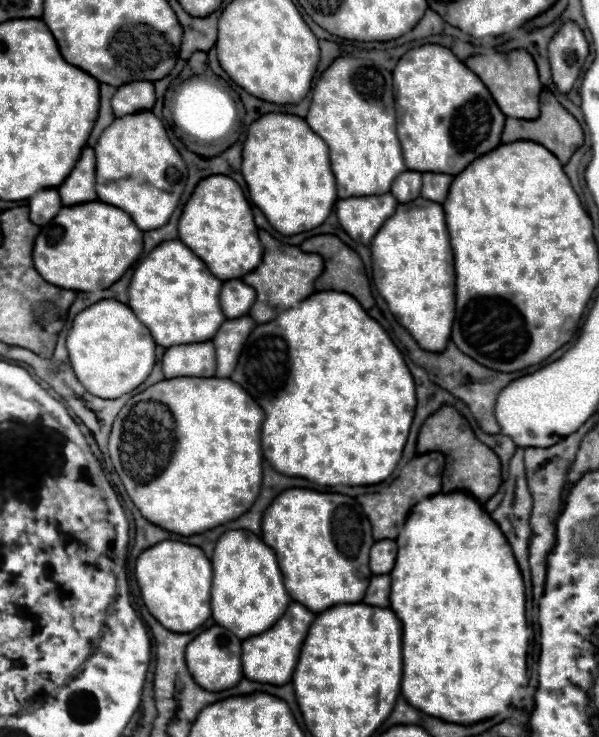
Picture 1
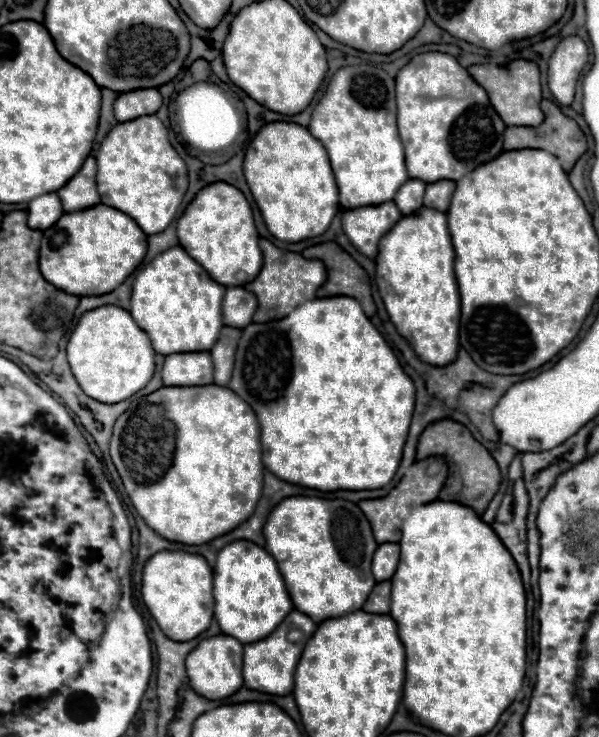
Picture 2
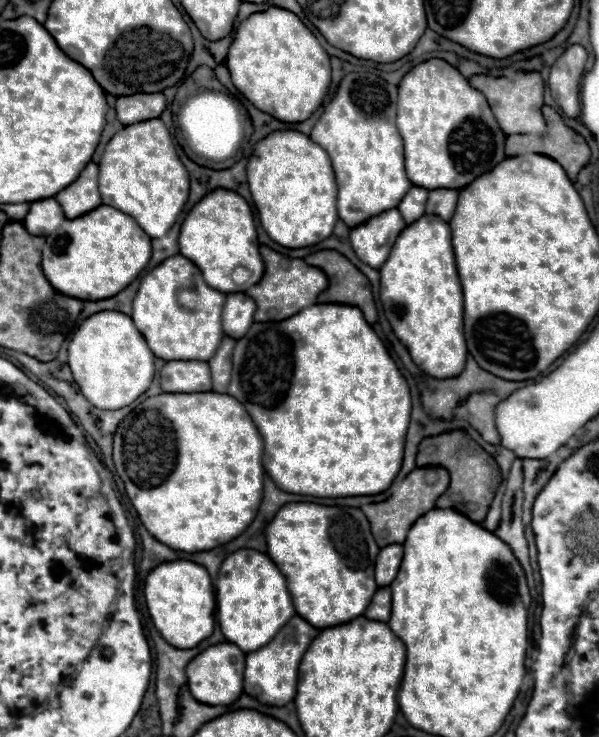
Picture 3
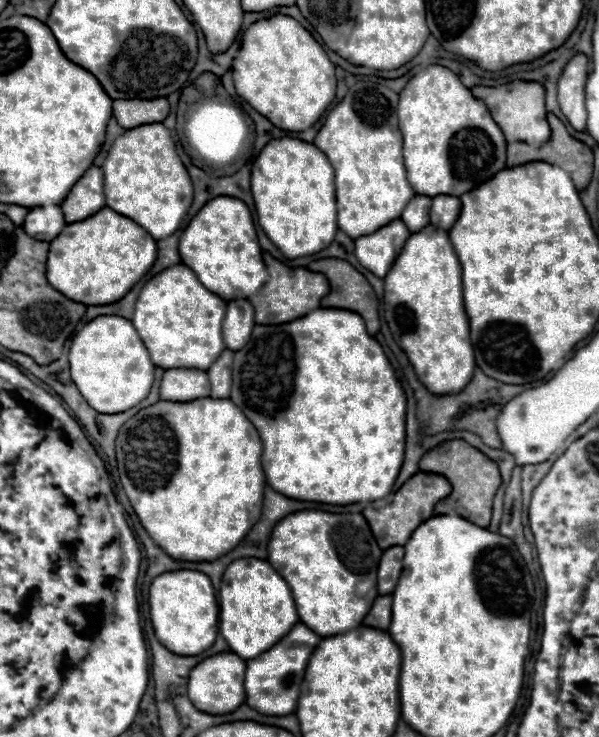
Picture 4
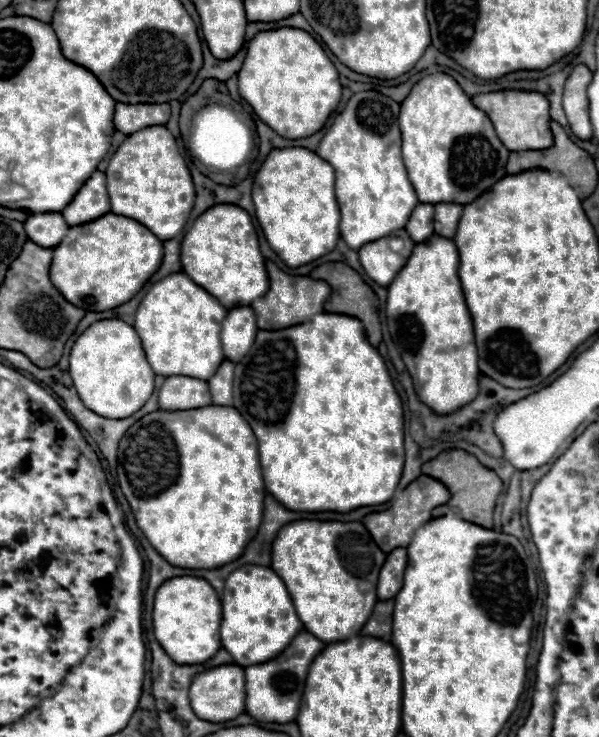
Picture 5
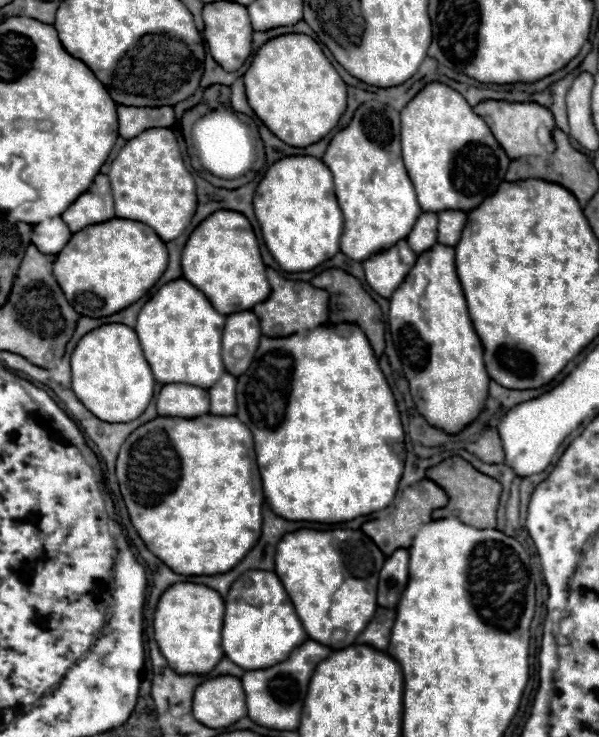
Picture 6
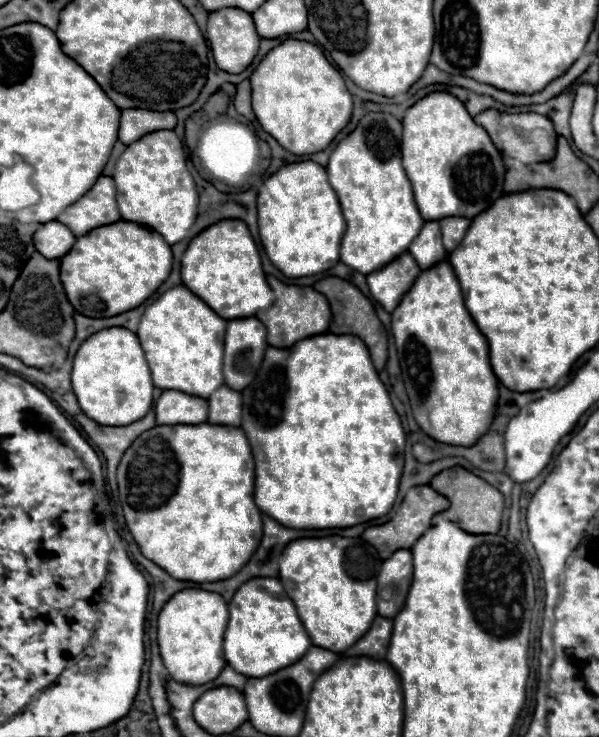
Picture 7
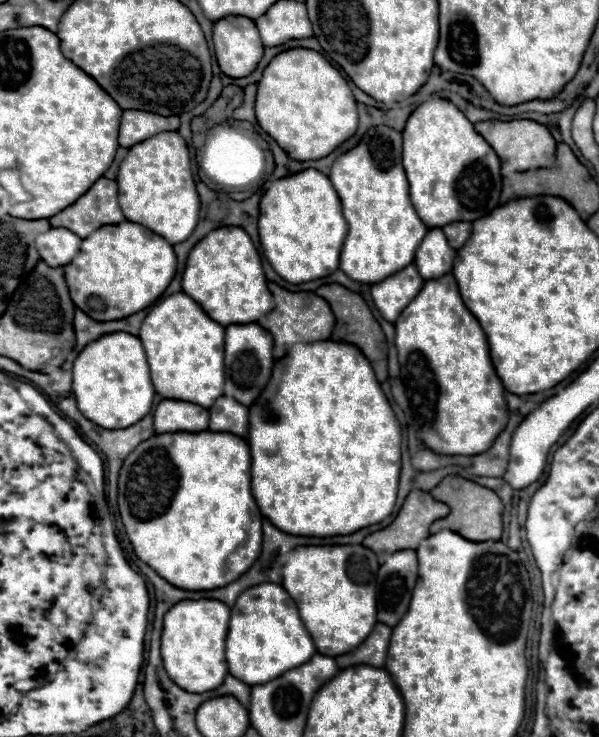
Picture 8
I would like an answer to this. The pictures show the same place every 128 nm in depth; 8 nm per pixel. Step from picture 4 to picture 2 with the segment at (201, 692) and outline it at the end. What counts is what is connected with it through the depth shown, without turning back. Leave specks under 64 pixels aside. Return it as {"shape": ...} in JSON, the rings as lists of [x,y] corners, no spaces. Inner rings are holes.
{"shape":[[[218,634],[212,638],[202,640],[190,656],[186,656],[186,674],[190,676],[190,686],[196,692],[202,692],[202,696],[210,700],[222,700],[234,692],[238,692],[244,684],[242,680],[242,644],[234,640],[232,636]]]}

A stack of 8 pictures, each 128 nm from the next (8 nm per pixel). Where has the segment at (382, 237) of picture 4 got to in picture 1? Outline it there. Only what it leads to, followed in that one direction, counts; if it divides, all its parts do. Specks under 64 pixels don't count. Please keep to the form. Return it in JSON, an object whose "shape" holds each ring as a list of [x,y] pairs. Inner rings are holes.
{"shape":[[[352,196],[336,202],[340,226],[358,242],[370,244],[380,226],[394,214],[398,200],[394,196]]]}

